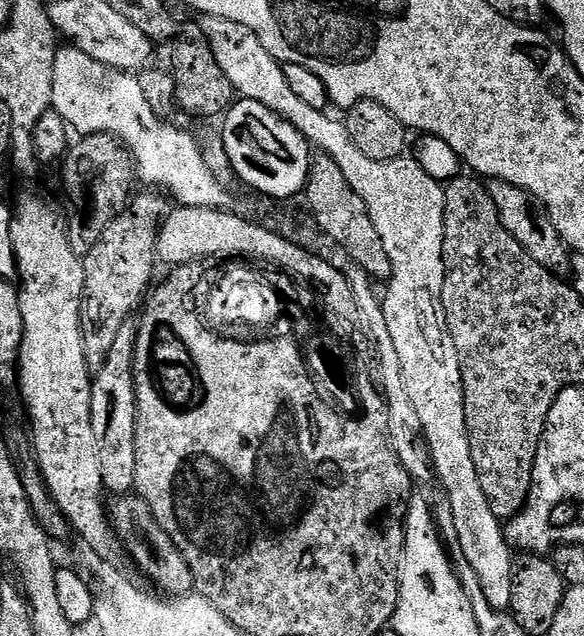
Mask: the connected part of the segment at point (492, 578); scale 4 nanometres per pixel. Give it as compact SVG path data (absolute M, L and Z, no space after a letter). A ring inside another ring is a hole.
M205 16L202 21L201 37L209 42L212 56L216 56L216 64L224 71L224 76L232 80L232 88L239 99L247 98L264 104L272 112L292 123L306 137L311 147L327 154L338 165L338 173L348 180L354 193L364 202L372 224L376 224L379 243L390 261L390 276L386 290L386 298L381 299L384 308L384 320L388 320L388 332L400 355L400 372L404 372L404 388L408 392L408 400L412 400L412 408L416 408L416 416L420 416L422 437L426 439L426 448L430 451L433 473L442 481L446 489L446 498L450 501L450 518L454 521L454 534L458 537L458 550L462 553L461 561L472 572L476 572L476 580L484 592L484 600L492 604L492 608L509 611L512 600L512 564L516 554L509 542L503 519L497 518L488 504L488 496L484 496L484 488L480 488L480 476L476 476L476 464L472 464L472 448L468 440L468 428L464 416L464 388L460 360L456 352L454 337L446 323L446 313L442 303L444 292L444 212L446 211L446 192L443 183L437 182L413 157L403 156L380 163L370 160L360 152L346 130L345 121L329 118L326 110L317 110L304 104L285 78L283 63L260 44L256 32L252 28L244 28L244 24L236 24L236 20L224 20L216 16Z

